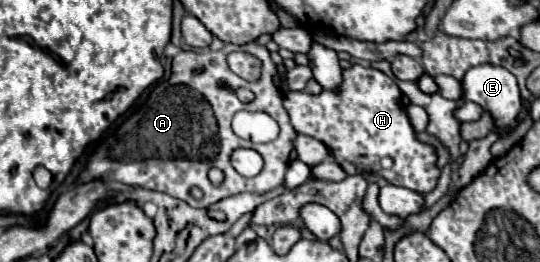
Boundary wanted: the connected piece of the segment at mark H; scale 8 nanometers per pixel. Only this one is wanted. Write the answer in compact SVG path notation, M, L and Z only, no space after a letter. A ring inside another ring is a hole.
M352 65L350 69L342 71L342 83L338 89L324 89L320 95L288 91L284 94L284 107L296 133L322 141L334 161L348 175L374 173L392 185L424 195L434 189L440 175L440 169L434 165L436 153L430 145L424 145L416 139L402 105L402 93L398 91L398 85L382 71L374 67ZM384 155L394 159L394 167L388 171L380 167L380 159Z

